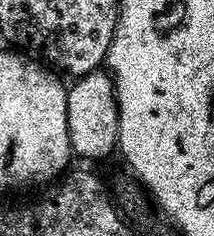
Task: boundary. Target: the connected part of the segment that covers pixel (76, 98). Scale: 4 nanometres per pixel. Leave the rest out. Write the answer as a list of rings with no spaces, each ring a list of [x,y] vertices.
[[[107,71],[87,72],[67,85],[66,126],[73,153],[84,160],[104,160],[118,144],[118,102],[116,86]]]

